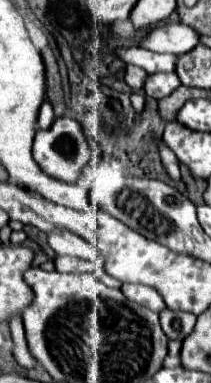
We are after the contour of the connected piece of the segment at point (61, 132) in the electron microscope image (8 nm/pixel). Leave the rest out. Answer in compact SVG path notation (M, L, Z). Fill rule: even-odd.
M60 117L52 123L52 127L48 131L38 131L36 145L34 145L34 157L36 157L36 163L40 163L40 167L44 169L44 173L52 173L52 177L56 177L60 181L76 183L80 179L82 169L90 161L88 141L86 141L78 121L74 121L70 117Z

